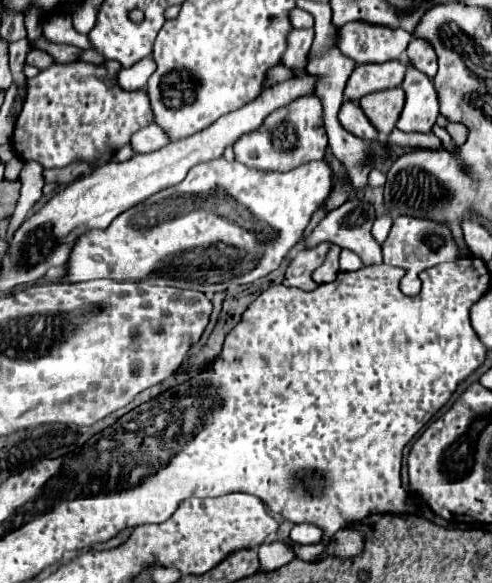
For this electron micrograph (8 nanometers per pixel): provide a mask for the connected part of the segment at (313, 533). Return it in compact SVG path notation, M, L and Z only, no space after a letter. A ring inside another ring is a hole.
M308 523L294 525L294 529L290 531L290 539L296 543L316 543L316 541L320 541L320 537L322 537L320 529L314 525L308 525Z

